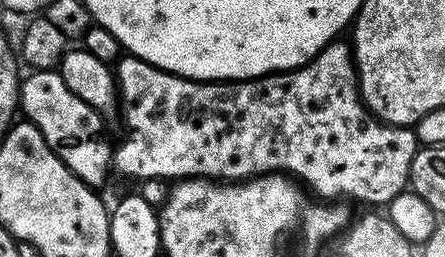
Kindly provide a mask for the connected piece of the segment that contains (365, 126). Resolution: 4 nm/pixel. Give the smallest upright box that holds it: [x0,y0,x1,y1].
[113,40,420,204]

